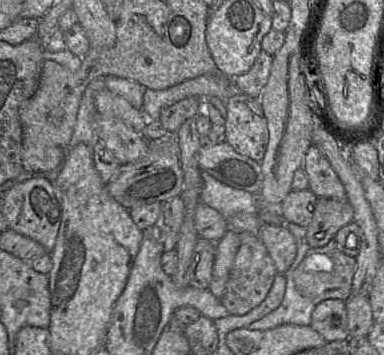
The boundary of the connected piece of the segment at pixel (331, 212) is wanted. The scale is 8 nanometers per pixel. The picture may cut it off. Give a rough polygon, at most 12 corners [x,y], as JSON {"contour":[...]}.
{"contour":[[317,198],[306,227],[311,248],[354,221],[347,199]]}

